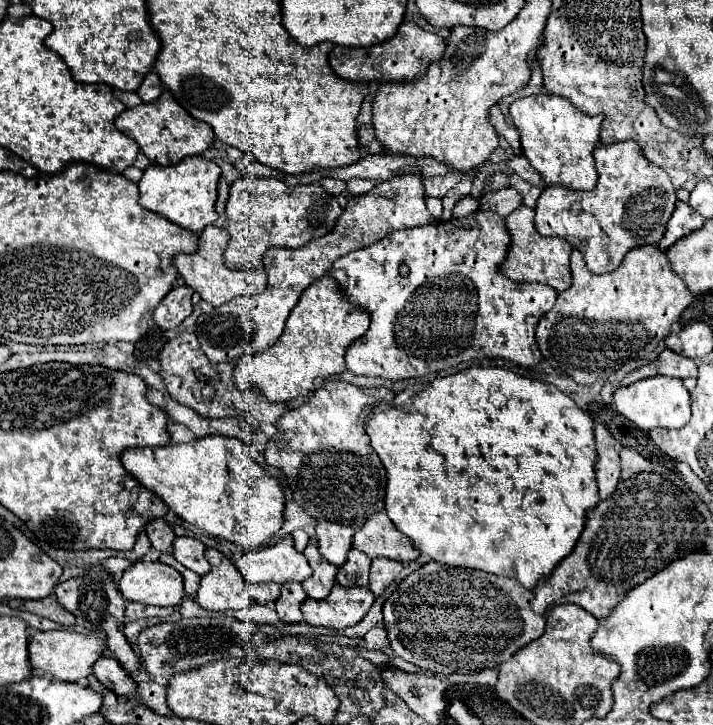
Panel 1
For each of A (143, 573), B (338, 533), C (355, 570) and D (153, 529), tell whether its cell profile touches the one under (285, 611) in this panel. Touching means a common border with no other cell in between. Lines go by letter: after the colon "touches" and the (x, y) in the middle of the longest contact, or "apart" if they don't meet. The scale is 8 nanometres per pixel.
A: apart
B: apart
C: apart
D: apart

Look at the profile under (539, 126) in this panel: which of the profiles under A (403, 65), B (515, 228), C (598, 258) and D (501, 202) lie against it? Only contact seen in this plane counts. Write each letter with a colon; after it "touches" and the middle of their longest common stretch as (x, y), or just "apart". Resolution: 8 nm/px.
A: apart
B: apart
C: touches (580, 191)
D: apart

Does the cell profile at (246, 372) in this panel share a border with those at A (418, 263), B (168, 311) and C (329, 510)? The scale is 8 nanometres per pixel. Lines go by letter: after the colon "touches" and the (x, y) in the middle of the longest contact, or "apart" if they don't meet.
A: touches (355, 306)
B: apart
C: touches (308, 395)

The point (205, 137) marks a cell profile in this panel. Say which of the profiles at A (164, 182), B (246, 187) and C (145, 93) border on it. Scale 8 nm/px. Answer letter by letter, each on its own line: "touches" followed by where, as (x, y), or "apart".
A: touches (179, 161)
B: apart
C: touches (156, 100)

